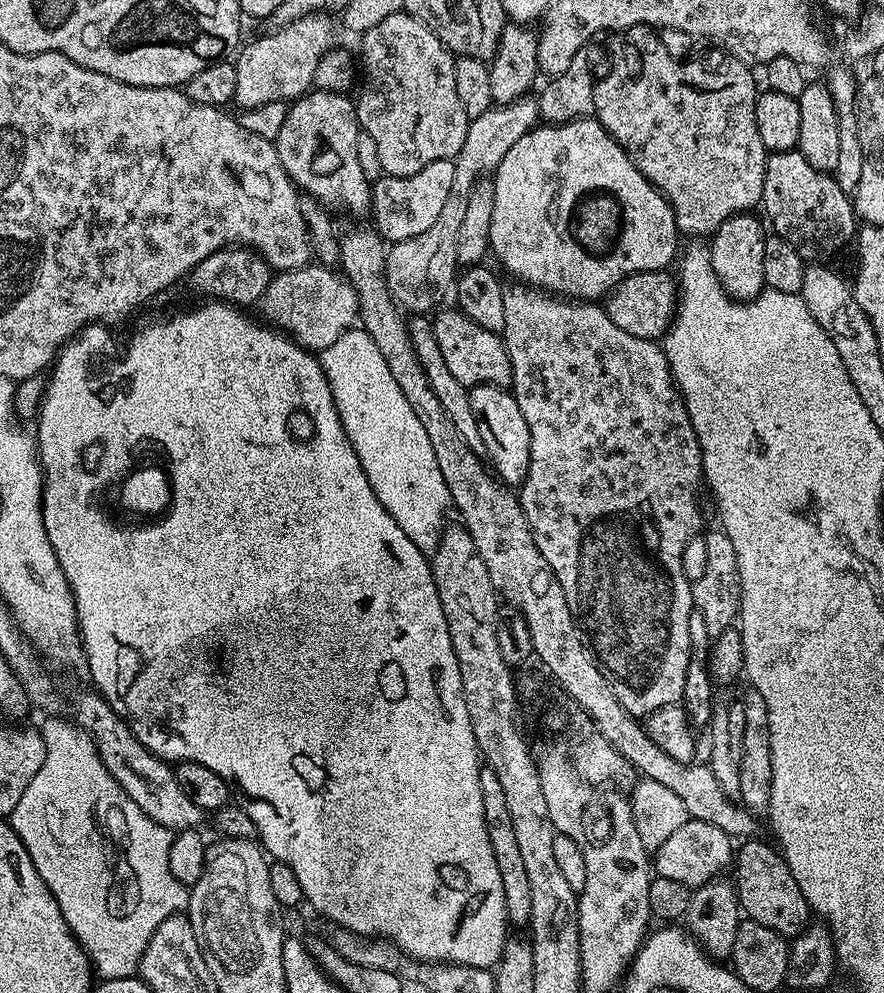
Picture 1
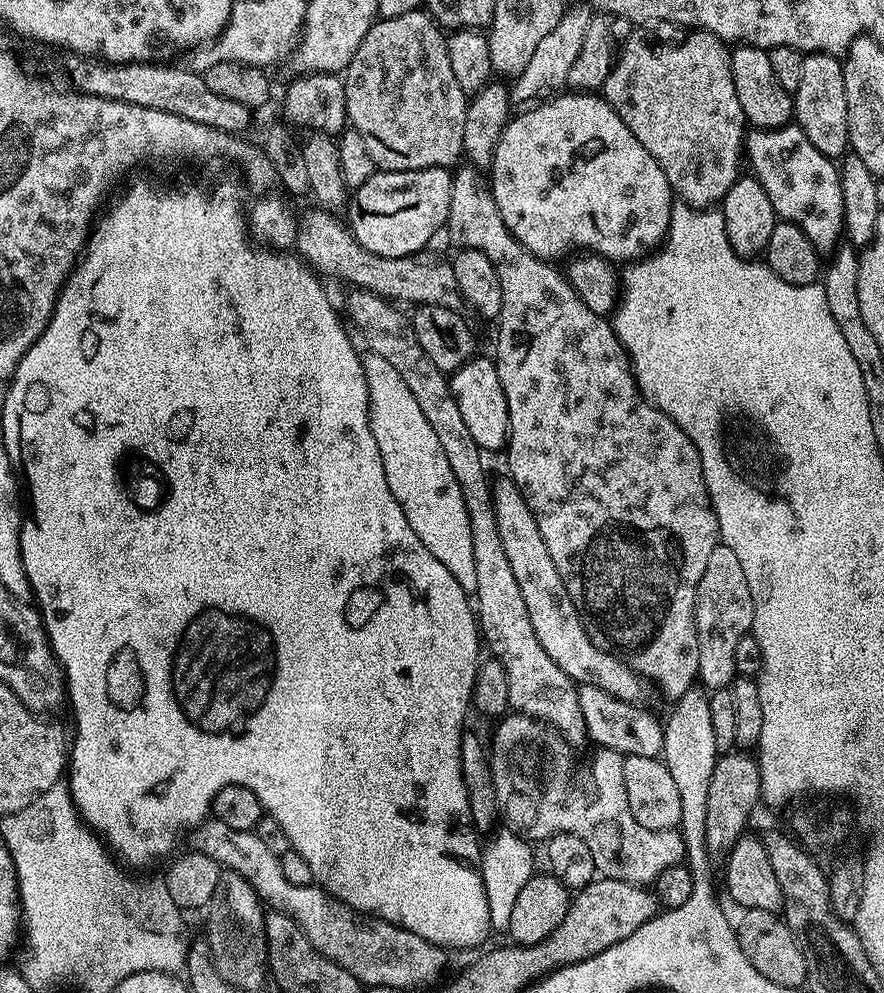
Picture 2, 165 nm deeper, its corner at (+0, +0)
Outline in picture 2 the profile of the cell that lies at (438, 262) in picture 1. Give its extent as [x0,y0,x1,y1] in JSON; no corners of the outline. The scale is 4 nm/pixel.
[510,3,594,106]

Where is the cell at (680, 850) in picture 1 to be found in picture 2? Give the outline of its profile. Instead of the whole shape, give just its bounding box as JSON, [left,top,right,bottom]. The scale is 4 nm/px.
[488,714,684,886]

